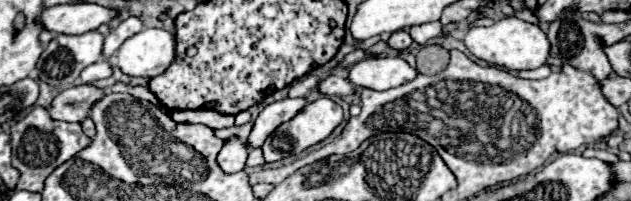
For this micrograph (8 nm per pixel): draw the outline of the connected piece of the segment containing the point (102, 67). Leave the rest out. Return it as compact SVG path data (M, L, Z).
M100 58L98 62L94 62L94 64L90 64L90 66L86 66L86 68L82 70L80 80L82 80L84 84L90 84L90 82L94 82L94 80L102 80L102 78L108 78L108 76L112 76L112 66L108 64L108 60Z

